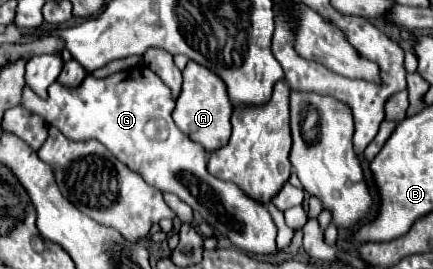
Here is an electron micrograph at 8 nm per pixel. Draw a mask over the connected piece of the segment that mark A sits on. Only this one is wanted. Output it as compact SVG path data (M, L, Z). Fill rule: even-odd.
M188 61L182 73L184 73L184 83L182 83L182 93L176 101L174 121L180 131L184 131L192 141L198 141L200 145L204 145L208 153L212 153L218 147L226 145L232 133L232 125L230 125L232 103L226 91L226 83L216 73L194 61Z

